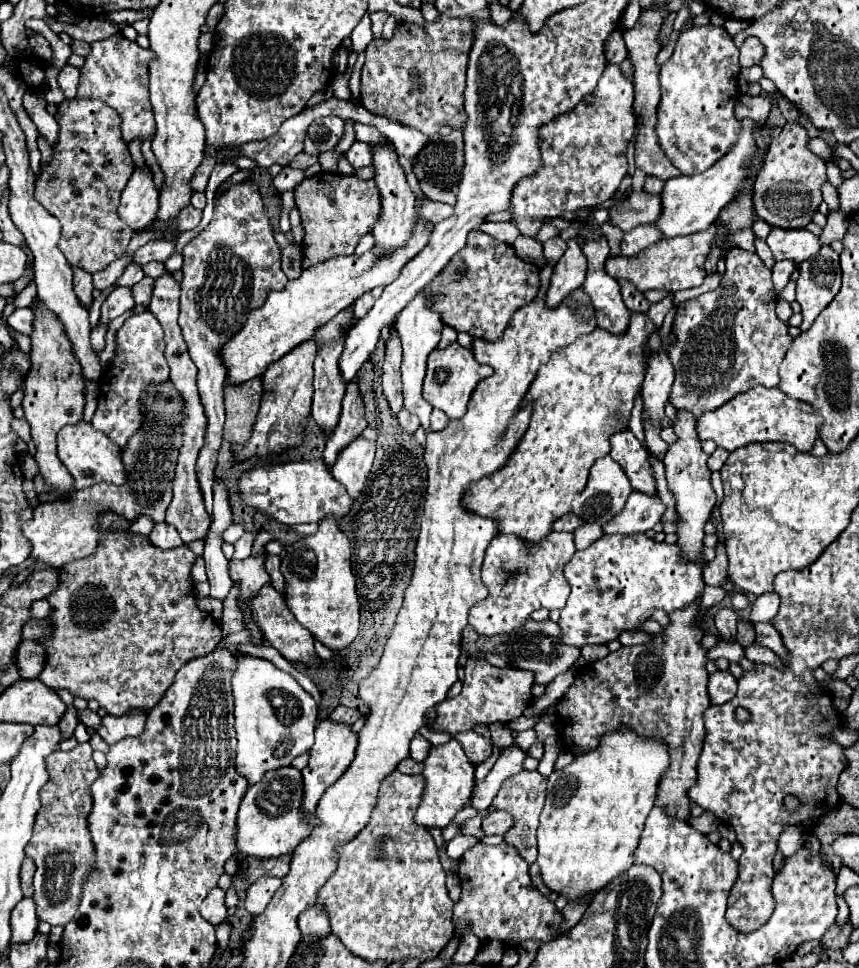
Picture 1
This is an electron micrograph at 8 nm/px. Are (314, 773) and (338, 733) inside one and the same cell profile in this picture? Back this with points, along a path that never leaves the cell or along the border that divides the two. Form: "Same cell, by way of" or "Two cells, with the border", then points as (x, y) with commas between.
Same cell, by way of (323, 770)

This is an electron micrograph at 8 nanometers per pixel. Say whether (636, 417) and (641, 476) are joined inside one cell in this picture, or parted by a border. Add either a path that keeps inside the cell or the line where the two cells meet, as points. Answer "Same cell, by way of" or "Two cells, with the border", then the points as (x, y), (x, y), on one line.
Two cells, with the border (629, 429), (631, 430), (631, 432), (633, 432), (634, 436), (638, 438), (638, 440), (643, 444), (644, 448), (646, 448), (647, 450)

